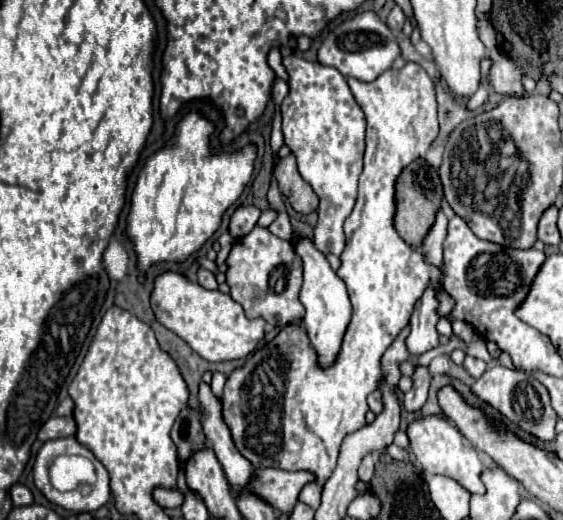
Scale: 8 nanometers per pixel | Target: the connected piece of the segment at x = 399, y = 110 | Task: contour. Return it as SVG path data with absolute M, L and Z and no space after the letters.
M406 62L400 70L386 70L374 82L360 82L356 78L348 78L348 86L366 116L366 152L364 152L364 172L360 174L360 188L358 188L358 202L352 214L344 222L346 234L346 248L342 252L342 266L336 272L348 288L350 302L354 306L350 326L344 336L342 352L334 368L322 370L314 368L314 352L310 342L306 340L306 332L300 324L286 326L272 342L266 344L266 350L260 348L248 362L234 370L224 386L224 422L228 424L234 444L242 456L246 456L256 468L270 466L286 466L288 464L334 464L340 454L340 444L344 436L362 428L364 416L368 408L368 396L378 390L380 382L384 380L382 370L382 356L396 340L396 336L408 326L414 304L422 298L424 290L436 290L438 300L438 316L448 318L454 310L454 300L450 294L442 290L442 272L434 264L428 264L422 252L408 246L394 228L396 216L396 180L402 170L418 160L424 158L428 148L438 136L438 102L436 102L436 88L426 70L416 62Z

